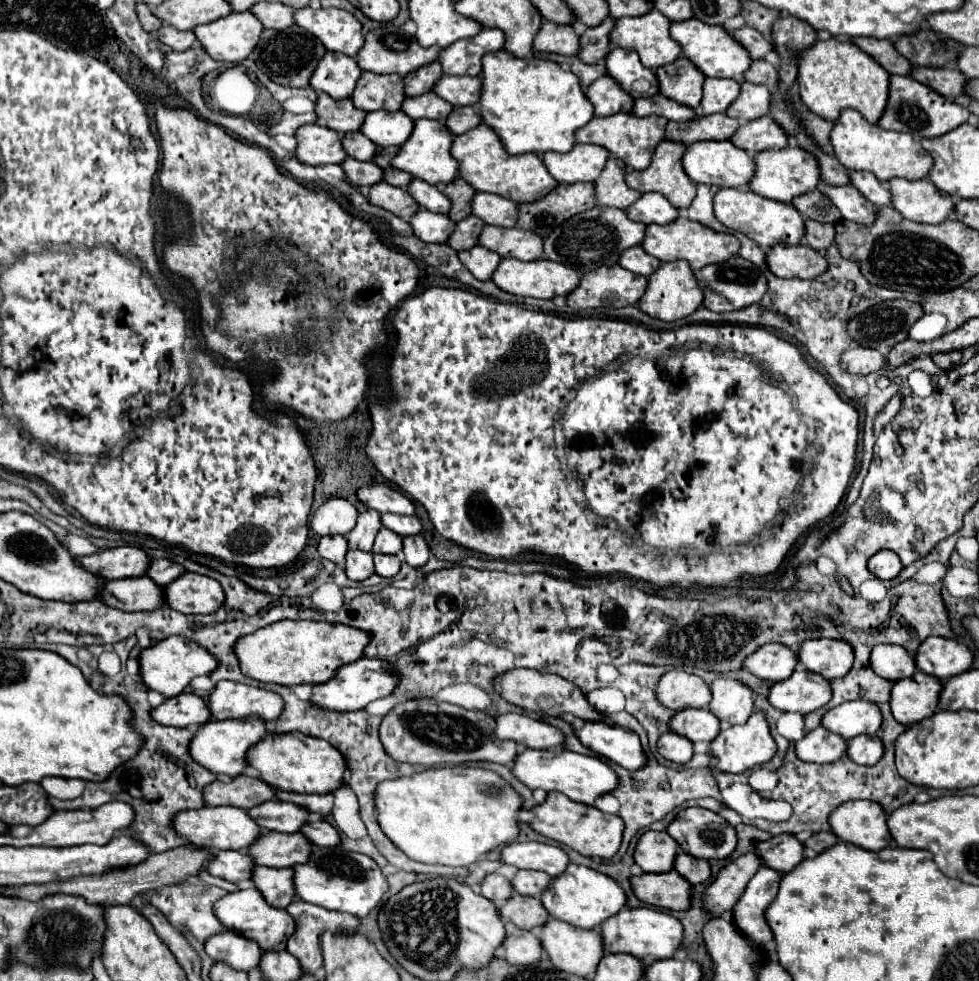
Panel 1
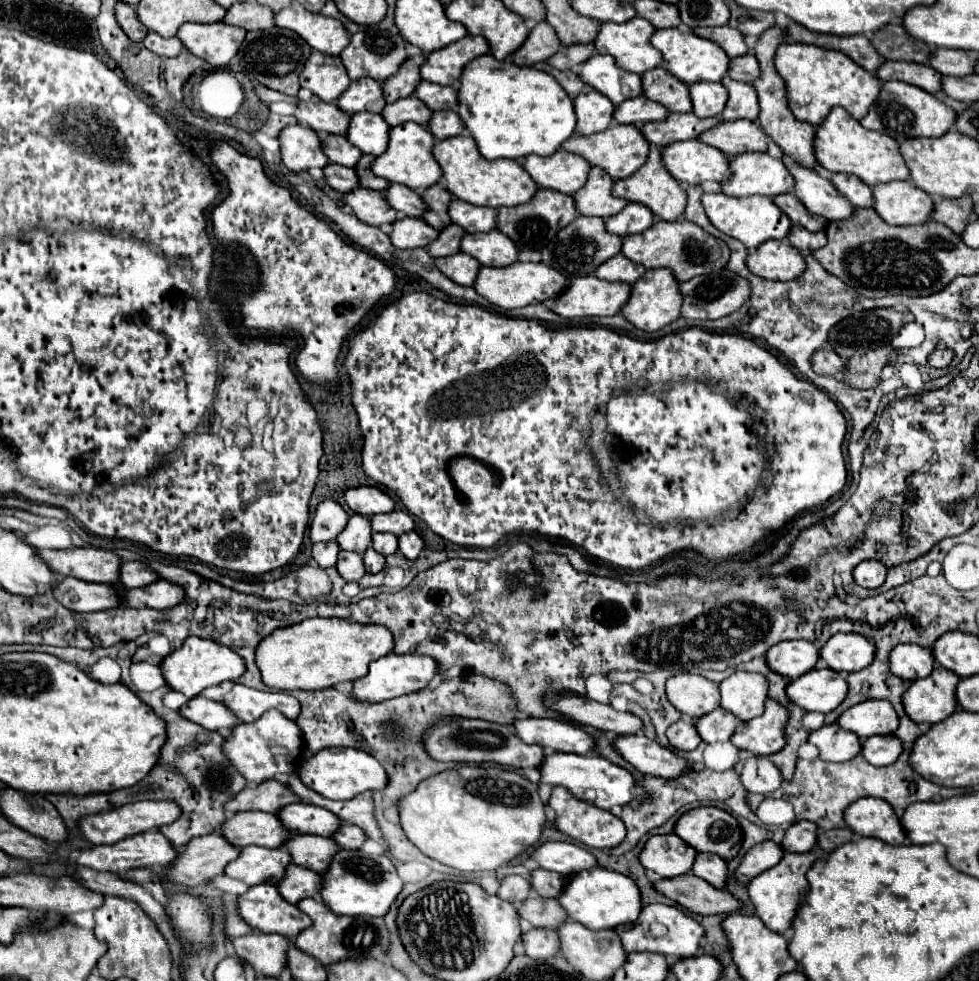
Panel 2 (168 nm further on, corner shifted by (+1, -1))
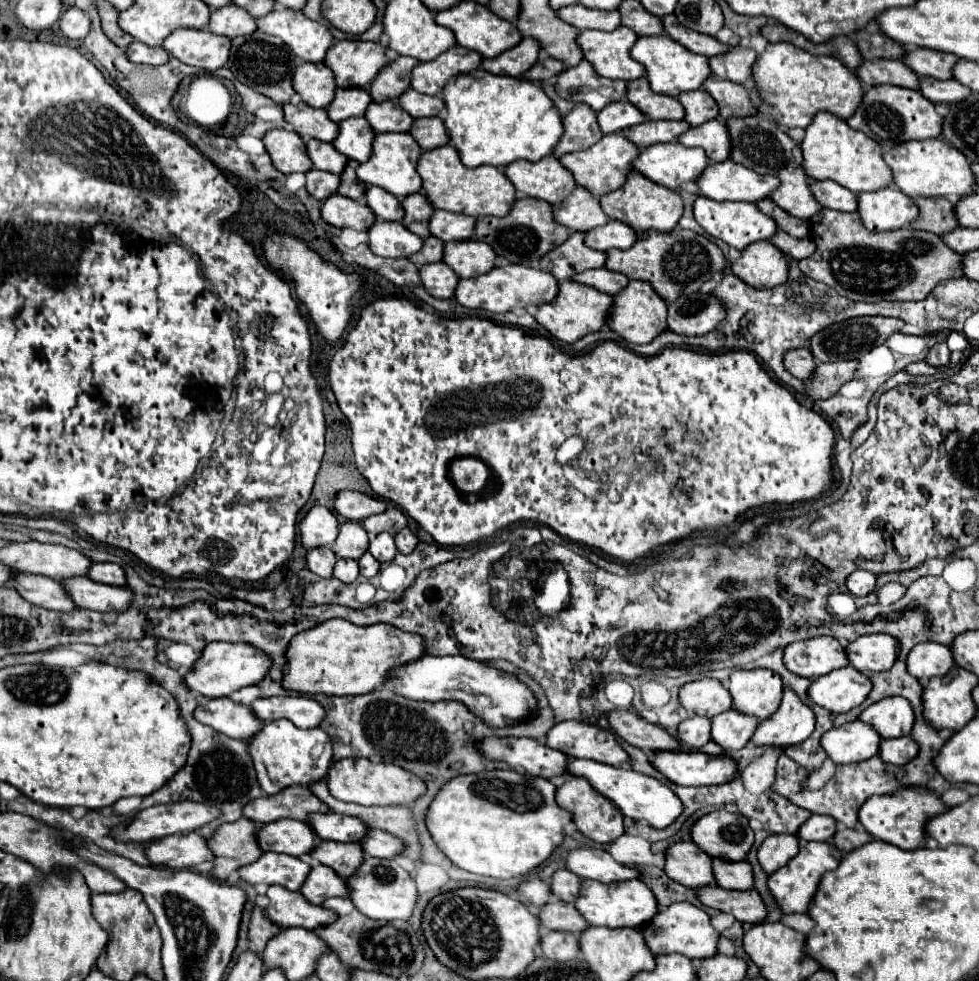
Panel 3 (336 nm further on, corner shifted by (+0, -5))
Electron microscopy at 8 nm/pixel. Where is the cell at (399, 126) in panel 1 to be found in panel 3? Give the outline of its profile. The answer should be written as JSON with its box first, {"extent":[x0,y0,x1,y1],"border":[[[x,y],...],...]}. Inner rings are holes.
{"extent":[333,117,373,163],"border":[[[353,117],[339,123],[339,135],[333,139],[333,147],[347,159],[361,163],[369,159],[373,137],[373,129],[365,121],[365,117]]]}

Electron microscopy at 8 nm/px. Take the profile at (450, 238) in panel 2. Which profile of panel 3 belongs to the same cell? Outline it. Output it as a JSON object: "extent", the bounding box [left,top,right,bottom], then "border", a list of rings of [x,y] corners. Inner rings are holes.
{"extent":[409,237,443,267],"border":[[[427,237],[423,241],[421,251],[417,251],[415,255],[411,255],[409,261],[415,263],[417,267],[421,267],[421,265],[427,265],[427,263],[441,261],[441,253],[443,253],[443,241],[437,241],[435,237]]]}

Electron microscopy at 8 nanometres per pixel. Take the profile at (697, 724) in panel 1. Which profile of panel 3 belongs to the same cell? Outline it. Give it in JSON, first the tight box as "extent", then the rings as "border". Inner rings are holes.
{"extent":[713,711,759,751],"border":[[[727,711],[713,717],[713,741],[723,747],[723,751],[735,751],[751,741],[759,721],[757,717],[747,717],[745,713]]]}

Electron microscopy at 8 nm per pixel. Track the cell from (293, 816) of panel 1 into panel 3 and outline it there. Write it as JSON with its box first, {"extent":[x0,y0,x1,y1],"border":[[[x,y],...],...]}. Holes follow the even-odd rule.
{"extent":[309,813,369,841],"border":[[[315,813],[309,817],[309,825],[313,825],[313,831],[317,837],[325,841],[361,841],[369,827],[357,819],[357,817],[347,817],[347,815],[337,815],[337,813]]]}

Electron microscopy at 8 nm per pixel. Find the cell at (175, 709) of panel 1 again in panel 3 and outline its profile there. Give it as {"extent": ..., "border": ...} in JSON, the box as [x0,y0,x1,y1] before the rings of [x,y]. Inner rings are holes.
{"extent":[195,697,261,741],"border":[[[229,697],[211,699],[207,705],[199,705],[195,715],[203,725],[209,725],[227,737],[237,737],[241,741],[249,741],[261,729],[261,719],[257,719],[251,707],[235,703]]]}

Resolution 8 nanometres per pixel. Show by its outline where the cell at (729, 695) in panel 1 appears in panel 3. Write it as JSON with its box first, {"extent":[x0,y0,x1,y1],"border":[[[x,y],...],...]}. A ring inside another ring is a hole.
{"extent":[729,669,783,719],"border":[[[737,669],[731,673],[729,691],[733,695],[733,707],[737,711],[767,719],[779,709],[783,683],[781,677],[771,669]]]}

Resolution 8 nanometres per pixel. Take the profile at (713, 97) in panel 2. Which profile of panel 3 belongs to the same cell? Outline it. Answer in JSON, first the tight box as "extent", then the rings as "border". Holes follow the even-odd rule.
{"extent":[677,89,719,127],"border":[[[703,89],[681,93],[677,97],[677,101],[683,105],[683,109],[685,109],[685,121],[691,127],[699,127],[705,121],[711,121],[711,119],[717,119],[719,117],[717,103]]]}

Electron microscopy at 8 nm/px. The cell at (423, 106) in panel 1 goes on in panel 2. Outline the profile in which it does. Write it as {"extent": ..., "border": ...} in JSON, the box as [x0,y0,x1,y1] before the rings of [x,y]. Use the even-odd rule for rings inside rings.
{"extent":[382,95,432,125],"border":[[[412,95],[412,97],[406,97],[396,103],[386,105],[382,115],[390,125],[400,125],[406,121],[428,125],[428,121],[432,117],[432,109],[428,105],[424,105],[422,101],[416,101],[416,97]]]}

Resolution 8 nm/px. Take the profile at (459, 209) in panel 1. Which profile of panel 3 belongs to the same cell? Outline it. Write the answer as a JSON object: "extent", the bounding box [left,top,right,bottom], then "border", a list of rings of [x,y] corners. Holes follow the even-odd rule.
{"extent":[401,193,433,239],"border":[[[421,193],[415,195],[407,195],[401,201],[403,209],[405,209],[405,217],[403,217],[403,225],[405,229],[409,229],[411,233],[419,235],[421,239],[429,237],[429,215],[433,215],[433,207],[425,201],[425,197],[421,197]]]}

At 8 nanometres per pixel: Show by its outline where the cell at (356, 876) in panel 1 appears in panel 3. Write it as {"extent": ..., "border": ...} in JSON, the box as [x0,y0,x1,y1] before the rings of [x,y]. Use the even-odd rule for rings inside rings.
{"extent":[347,857,419,921],"border":[[[365,857],[361,869],[357,869],[357,873],[347,879],[347,885],[351,887],[349,897],[353,897],[353,903],[357,903],[357,909],[361,909],[361,913],[365,913],[367,917],[381,921],[409,919],[419,897],[415,881],[403,867],[397,865],[395,859]]]}

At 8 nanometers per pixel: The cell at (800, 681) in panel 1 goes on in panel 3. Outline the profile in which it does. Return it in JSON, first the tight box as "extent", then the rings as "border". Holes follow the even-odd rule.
{"extent":[809,665,871,713],"border":[[[847,665],[817,677],[809,687],[809,697],[833,713],[847,713],[861,705],[871,689],[871,679],[855,667]]]}

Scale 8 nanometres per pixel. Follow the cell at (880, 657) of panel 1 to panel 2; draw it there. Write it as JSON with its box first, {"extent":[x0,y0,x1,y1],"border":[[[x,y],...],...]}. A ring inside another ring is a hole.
{"extent":[888,645,936,681],"border":[[[896,645],[888,655],[890,671],[904,681],[914,681],[920,677],[928,677],[936,667],[932,661],[932,653],[920,645]]]}

